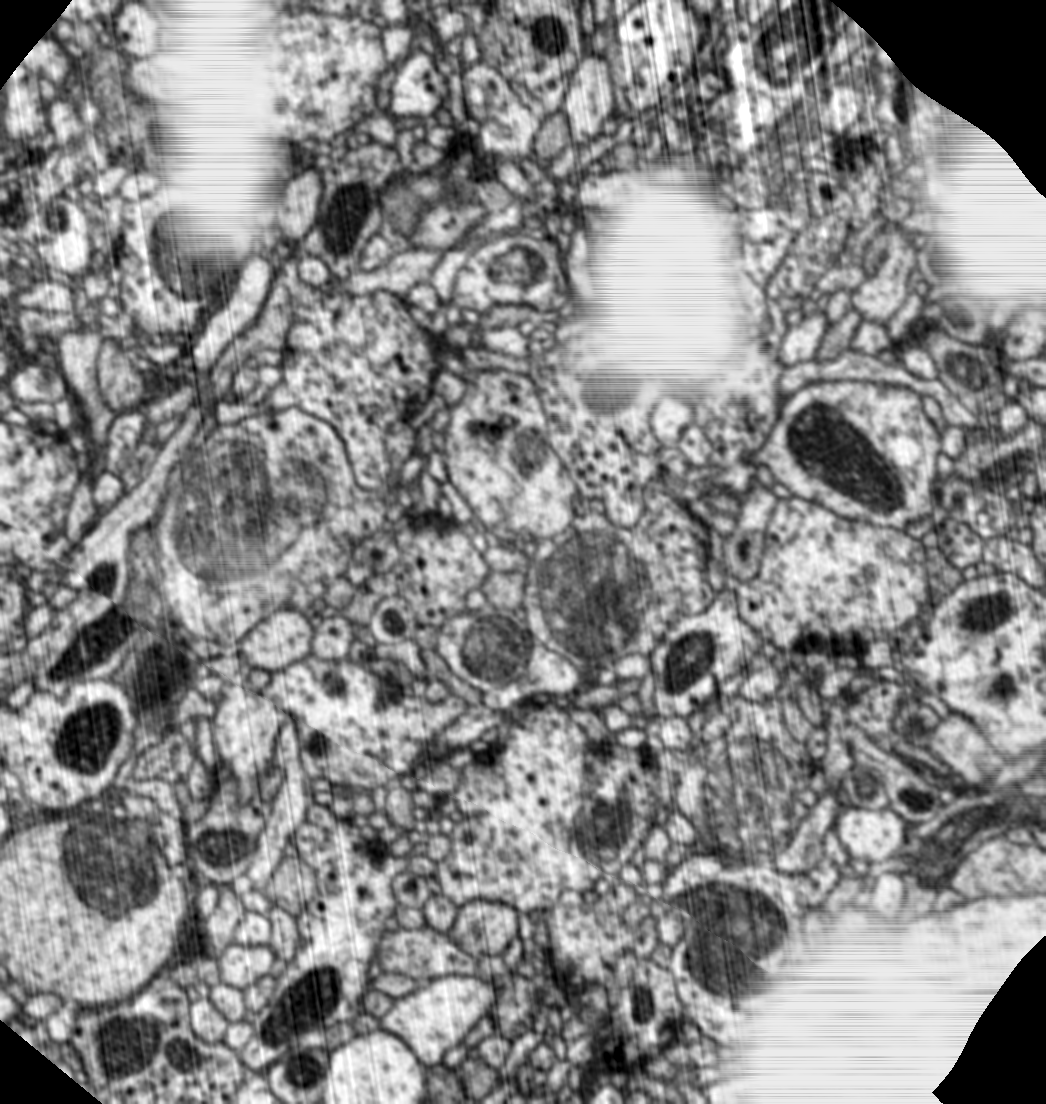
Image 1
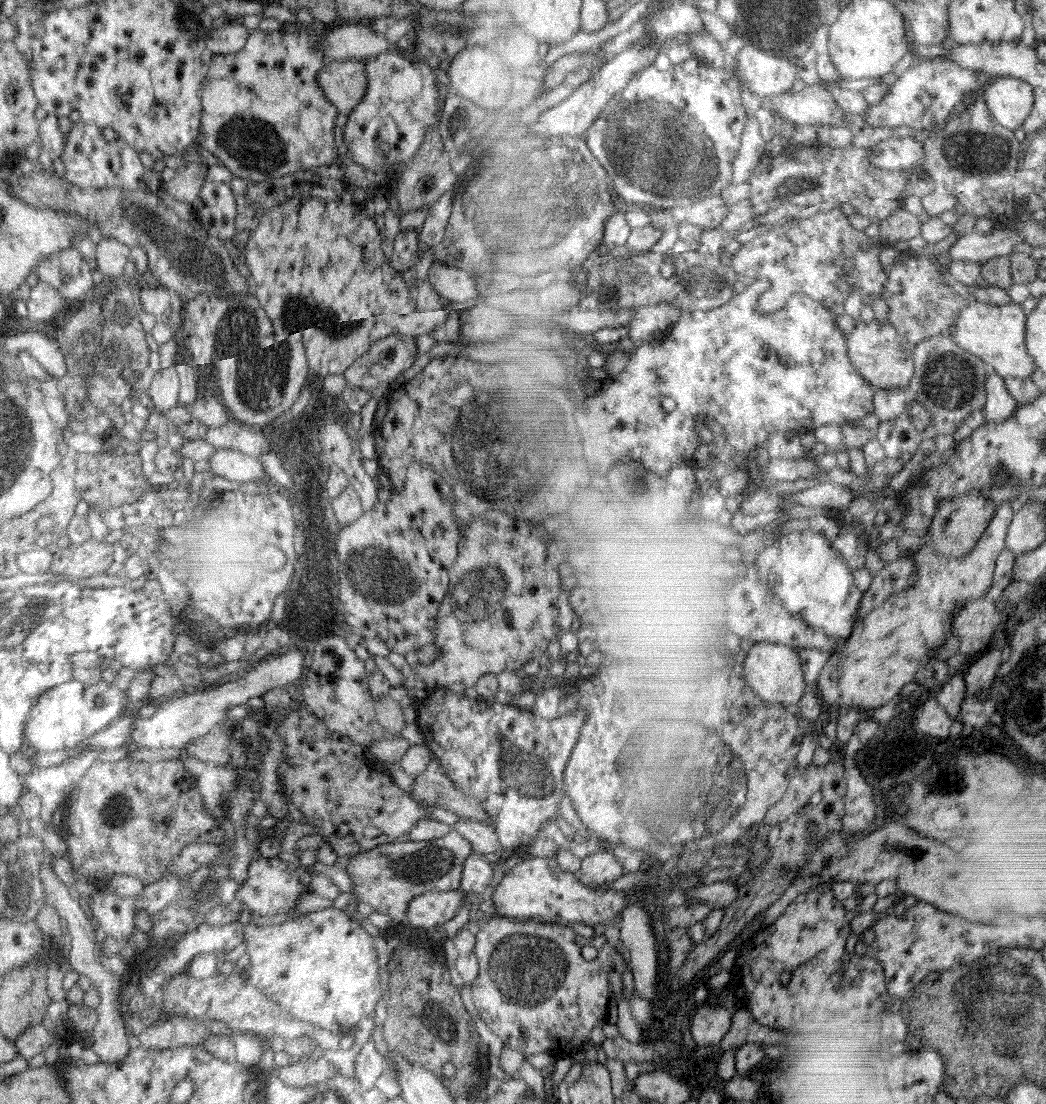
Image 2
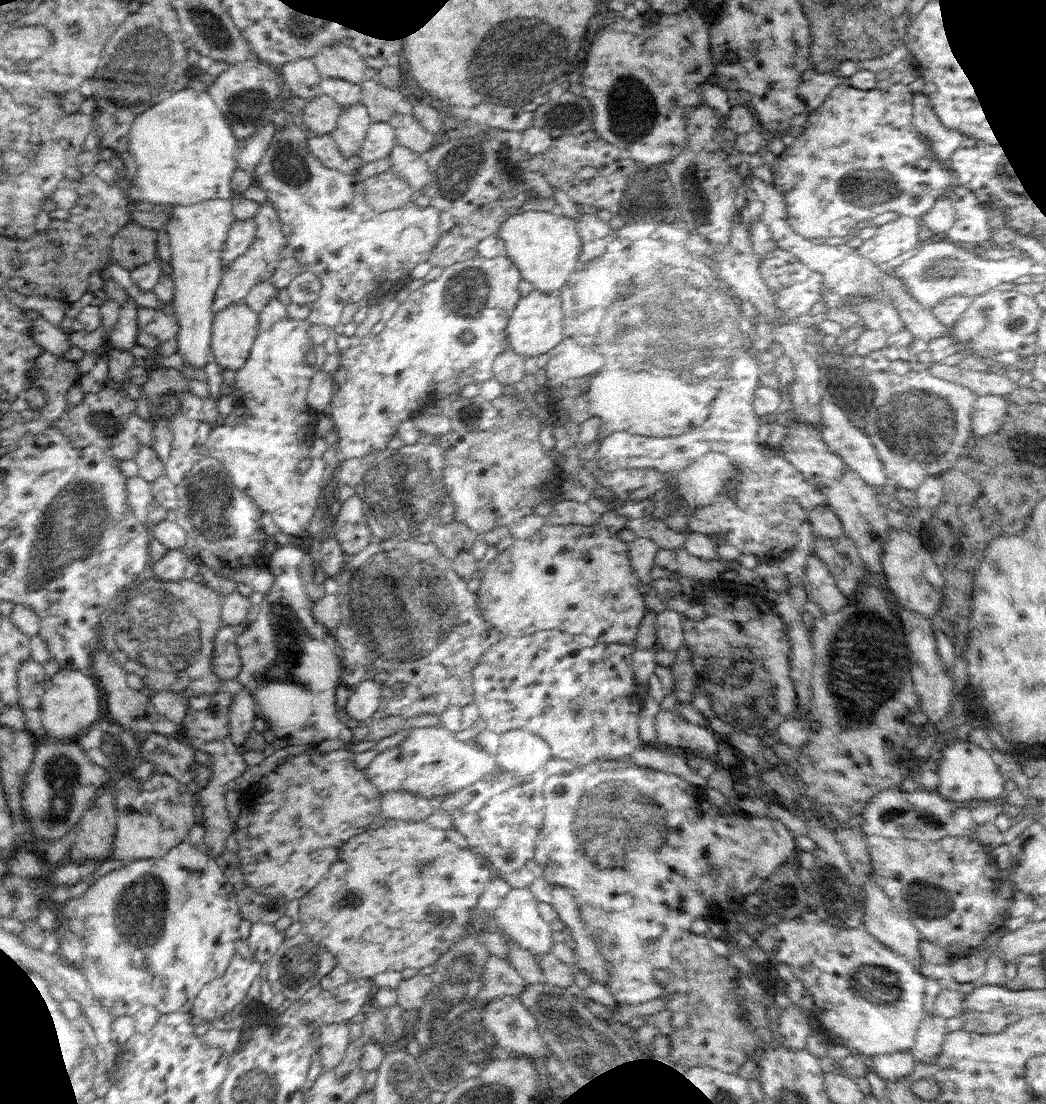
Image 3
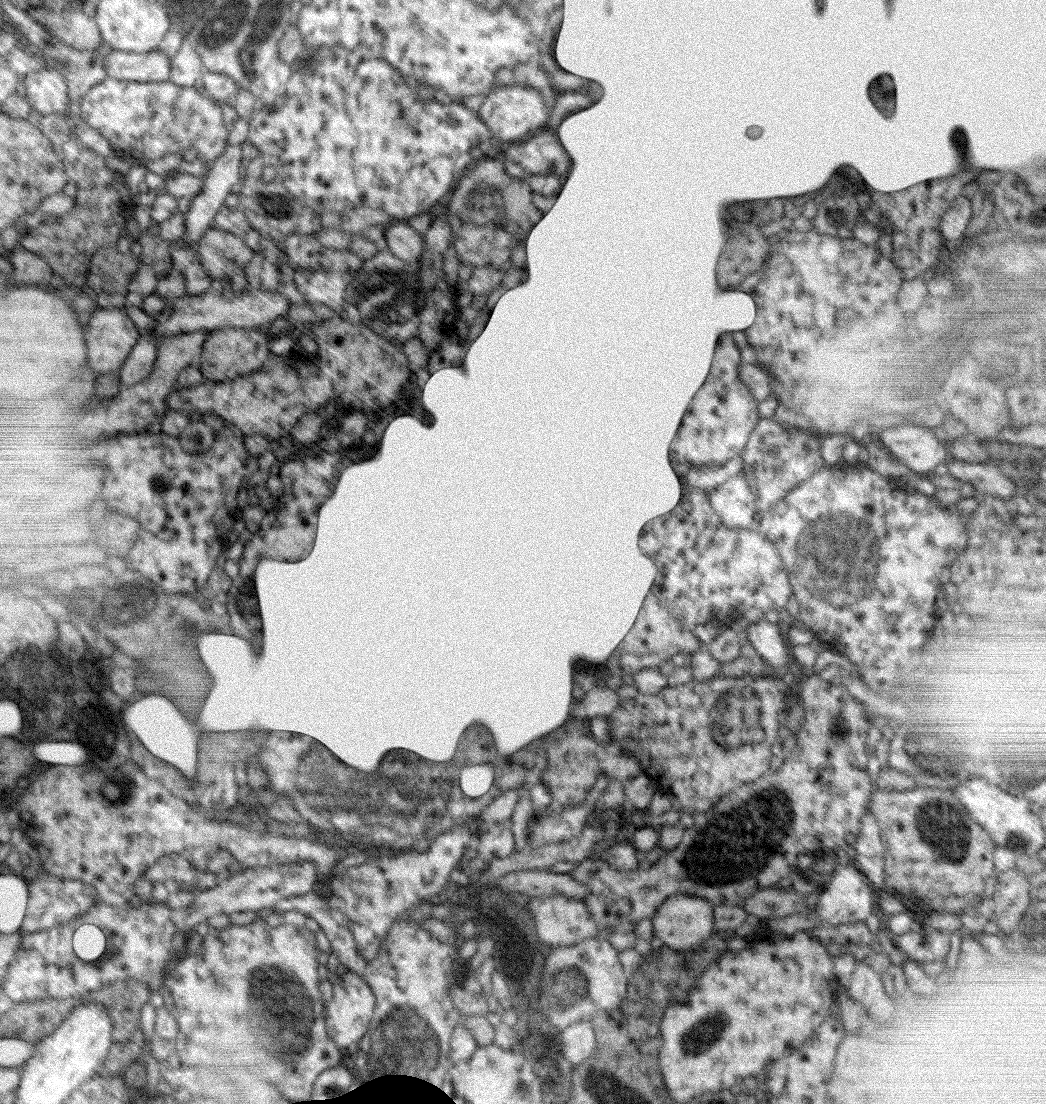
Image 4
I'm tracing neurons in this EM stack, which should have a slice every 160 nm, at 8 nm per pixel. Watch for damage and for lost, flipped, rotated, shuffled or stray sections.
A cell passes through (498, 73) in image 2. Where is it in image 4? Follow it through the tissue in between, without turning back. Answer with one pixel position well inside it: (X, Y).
(510, 112)

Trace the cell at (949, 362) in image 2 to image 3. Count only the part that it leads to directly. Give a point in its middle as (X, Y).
(258, 262)

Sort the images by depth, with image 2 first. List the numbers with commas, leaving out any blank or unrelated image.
2, 1, 3, 4

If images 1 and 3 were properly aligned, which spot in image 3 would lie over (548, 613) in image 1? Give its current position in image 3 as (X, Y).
(406, 558)

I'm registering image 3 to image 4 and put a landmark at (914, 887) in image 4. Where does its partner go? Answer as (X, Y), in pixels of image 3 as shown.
(972, 859)

